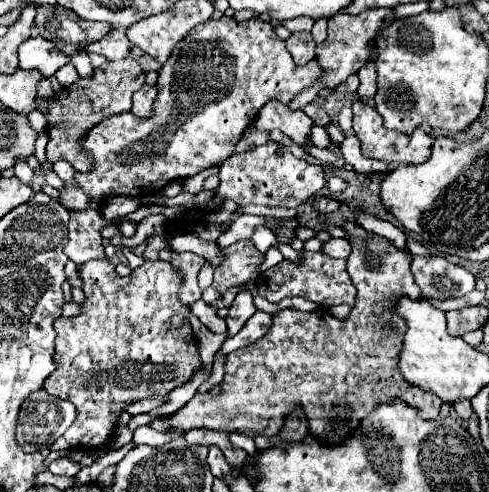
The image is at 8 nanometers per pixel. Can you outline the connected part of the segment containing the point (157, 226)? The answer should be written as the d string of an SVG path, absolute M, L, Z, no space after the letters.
M162 214L149 215L145 217L139 224L134 237L122 238L120 243L129 248L134 248L143 243L149 236L162 235L166 233L165 223L167 218Z

